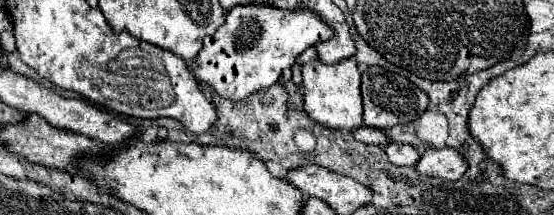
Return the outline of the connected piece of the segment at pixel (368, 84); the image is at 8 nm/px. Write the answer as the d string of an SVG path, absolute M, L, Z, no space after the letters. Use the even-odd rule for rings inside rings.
M369 66L361 74L361 96L363 96L363 124L367 128L391 128L397 124L413 122L427 108L427 96L417 86L413 86L407 78L399 74L391 74L379 66Z

